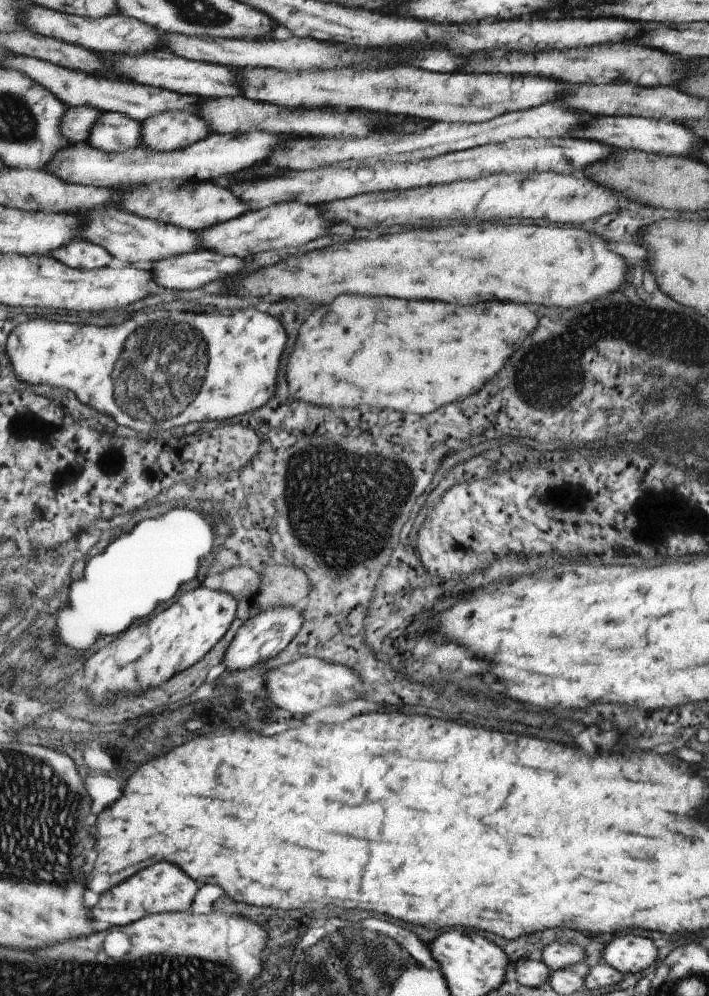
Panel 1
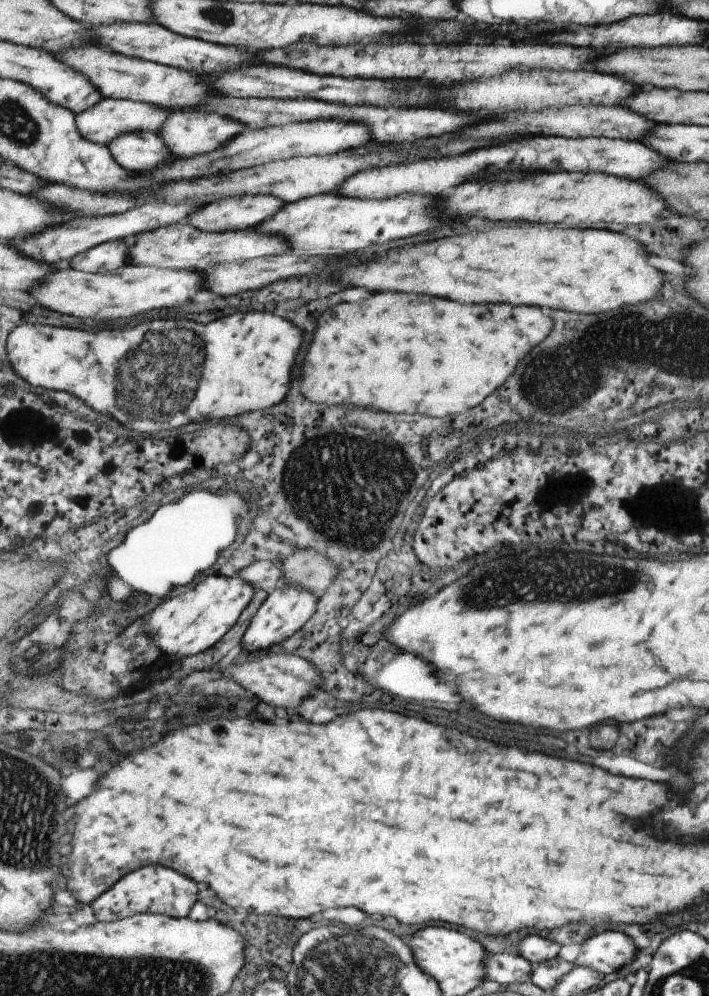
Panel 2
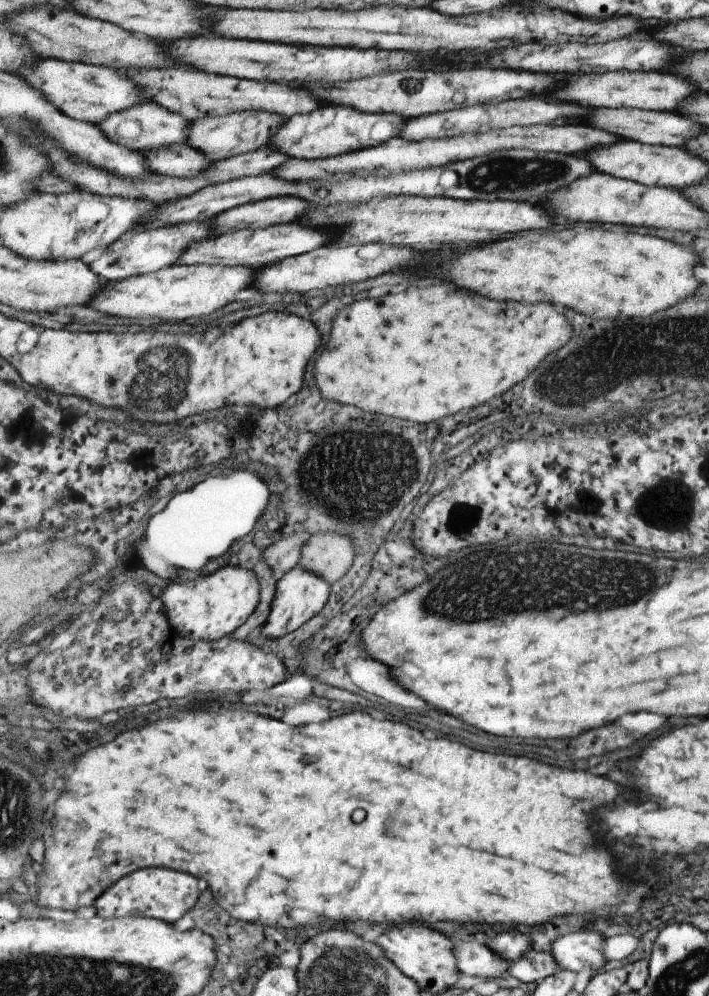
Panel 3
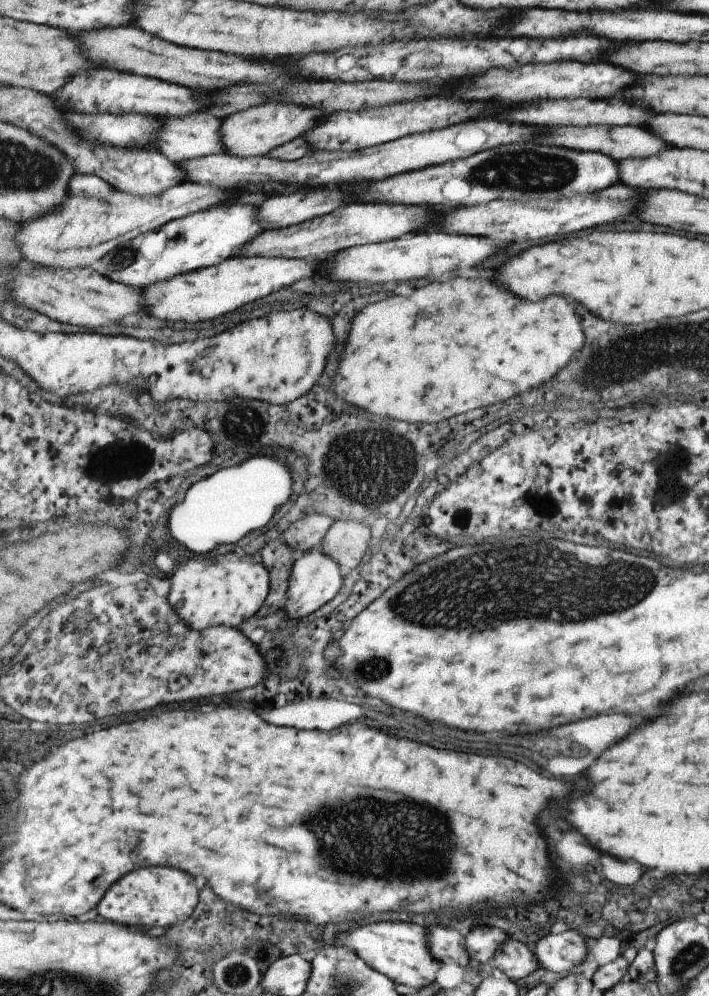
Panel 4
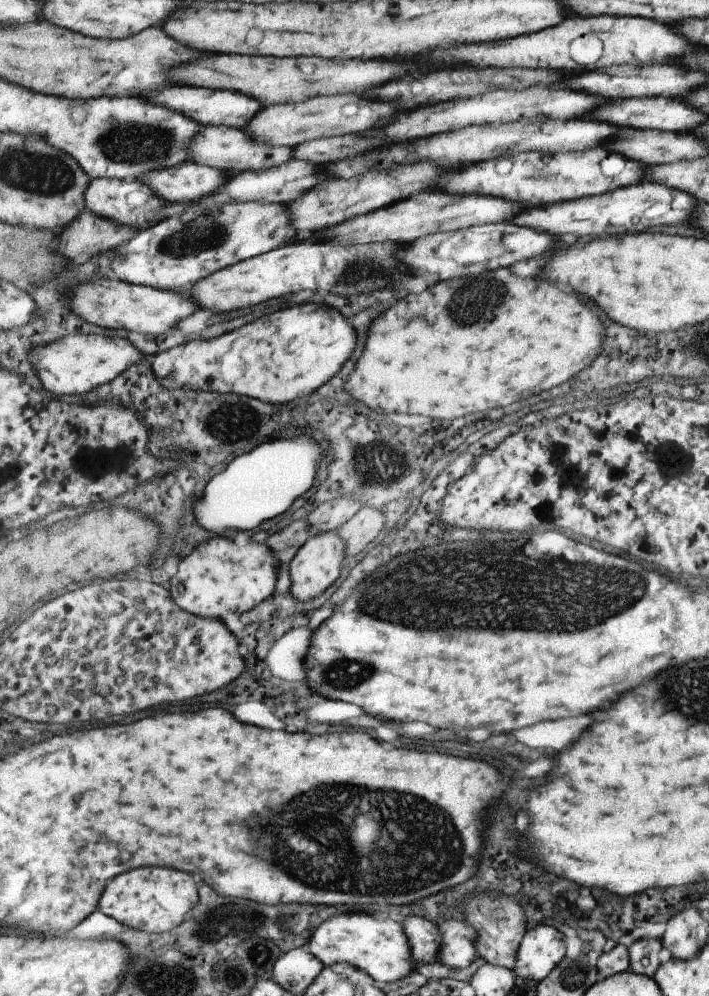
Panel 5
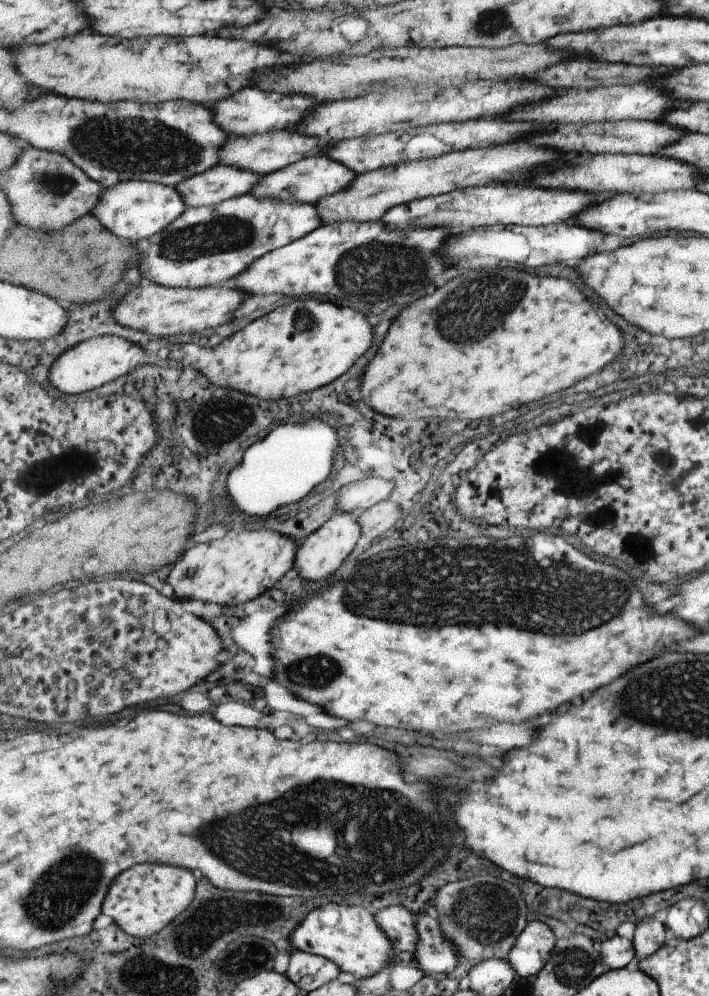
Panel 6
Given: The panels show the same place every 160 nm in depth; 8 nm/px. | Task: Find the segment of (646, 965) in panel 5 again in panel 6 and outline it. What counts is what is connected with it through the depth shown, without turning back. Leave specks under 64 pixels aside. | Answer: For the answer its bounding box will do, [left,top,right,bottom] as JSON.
[634,920,671,961]

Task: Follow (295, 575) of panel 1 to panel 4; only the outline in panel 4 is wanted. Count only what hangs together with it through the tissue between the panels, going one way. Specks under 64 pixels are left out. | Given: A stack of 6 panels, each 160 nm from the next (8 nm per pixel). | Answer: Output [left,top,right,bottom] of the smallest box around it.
[321,521,371,572]

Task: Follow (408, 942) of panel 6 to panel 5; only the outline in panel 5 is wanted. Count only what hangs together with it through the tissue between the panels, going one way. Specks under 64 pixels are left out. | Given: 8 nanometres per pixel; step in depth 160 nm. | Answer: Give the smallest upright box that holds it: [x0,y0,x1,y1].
[399,915,444,964]

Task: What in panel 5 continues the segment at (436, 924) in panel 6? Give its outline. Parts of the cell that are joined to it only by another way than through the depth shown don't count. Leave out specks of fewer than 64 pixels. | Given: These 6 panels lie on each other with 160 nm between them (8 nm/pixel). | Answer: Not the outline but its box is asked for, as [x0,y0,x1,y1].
[439,917,479,968]

